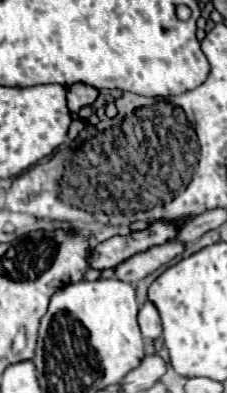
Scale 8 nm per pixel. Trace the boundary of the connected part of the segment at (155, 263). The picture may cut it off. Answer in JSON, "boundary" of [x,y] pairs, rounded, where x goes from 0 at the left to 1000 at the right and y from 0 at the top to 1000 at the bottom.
{"boundary":[[[736,613],[718,623],[665,628],[665,634],[630,639],[630,644],[604,644],[595,654],[542,664],[533,674],[515,674],[507,705],[524,705],[533,715],[604,720],[630,705],[692,690],[709,674],[736,674],[753,659],[797,649],[815,634],[824,634],[824,623],[797,618],[797,613]]]}

